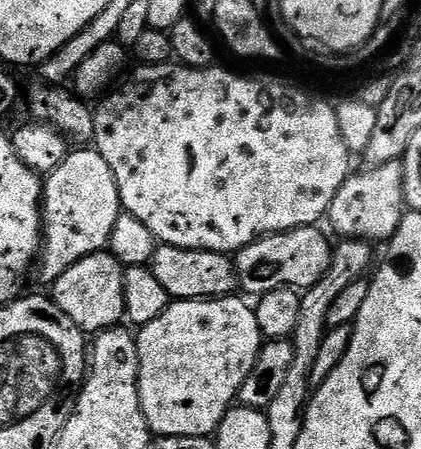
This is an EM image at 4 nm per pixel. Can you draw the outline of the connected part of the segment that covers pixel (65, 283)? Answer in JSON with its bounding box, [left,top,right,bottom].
[51,251,126,335]

